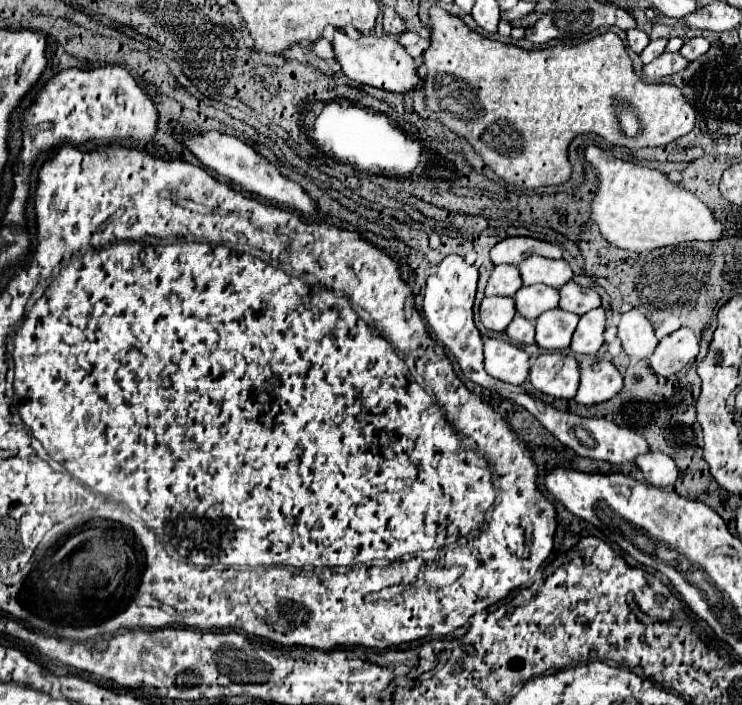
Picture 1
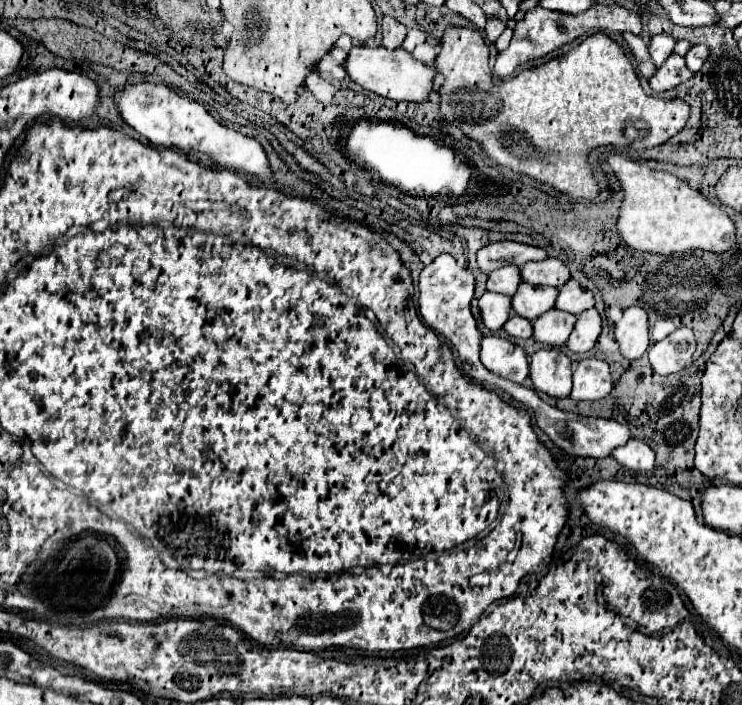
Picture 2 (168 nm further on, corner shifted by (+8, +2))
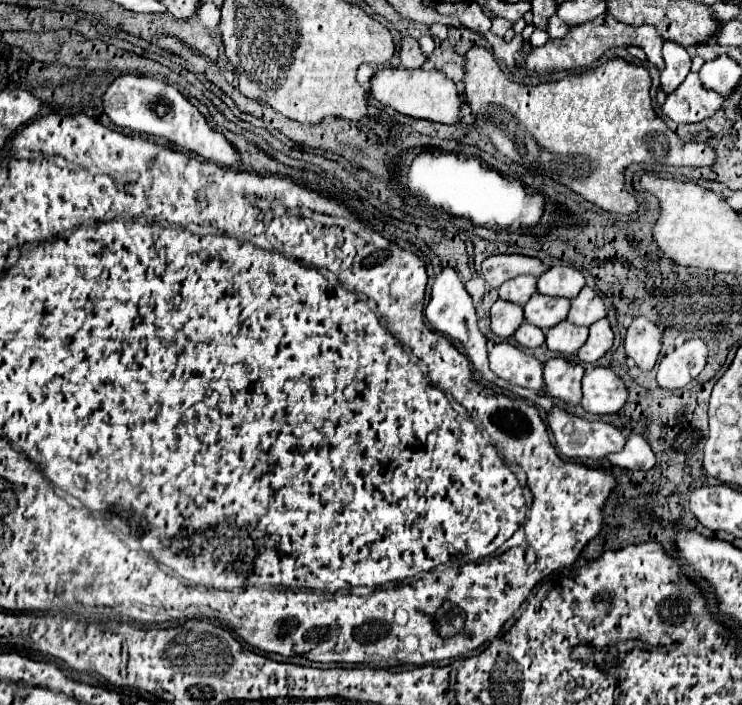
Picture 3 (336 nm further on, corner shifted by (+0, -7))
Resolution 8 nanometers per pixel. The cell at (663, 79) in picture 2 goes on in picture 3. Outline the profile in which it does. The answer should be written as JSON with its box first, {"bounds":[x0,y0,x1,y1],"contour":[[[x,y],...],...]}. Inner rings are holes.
{"bounds":[662,73,724,123],"contour":[[[688,73],[684,83],[668,95],[662,111],[676,123],[700,123],[720,111],[724,97],[702,87],[698,73]]]}

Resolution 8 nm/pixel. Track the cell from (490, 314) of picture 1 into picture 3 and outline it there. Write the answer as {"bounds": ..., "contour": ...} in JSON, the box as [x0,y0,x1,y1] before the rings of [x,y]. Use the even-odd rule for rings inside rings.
{"bounds":[490,299,524,339],"contour":[[[498,299],[494,305],[492,305],[492,311],[490,311],[490,325],[492,325],[492,331],[506,339],[510,335],[514,335],[514,331],[520,327],[520,323],[524,321],[524,309],[516,303],[510,303],[510,301],[504,301],[504,299]]]}

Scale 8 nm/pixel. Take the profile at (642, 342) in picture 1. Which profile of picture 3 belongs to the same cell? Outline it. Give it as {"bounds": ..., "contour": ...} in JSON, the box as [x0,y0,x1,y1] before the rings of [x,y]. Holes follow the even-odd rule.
{"bounds":[624,317,662,371],"contour":[[[636,317],[626,331],[624,347],[626,355],[632,357],[642,371],[650,371],[656,365],[662,347],[662,333],[646,317]]]}

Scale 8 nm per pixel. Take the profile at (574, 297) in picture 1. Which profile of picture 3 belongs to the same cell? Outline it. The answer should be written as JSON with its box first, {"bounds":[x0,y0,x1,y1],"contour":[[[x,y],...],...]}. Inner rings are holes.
{"bounds":[568,287,606,327],"contour":[[[584,287],[580,291],[580,295],[576,299],[572,299],[568,321],[572,321],[574,325],[590,327],[592,323],[596,323],[604,317],[606,317],[604,301],[590,287]]]}

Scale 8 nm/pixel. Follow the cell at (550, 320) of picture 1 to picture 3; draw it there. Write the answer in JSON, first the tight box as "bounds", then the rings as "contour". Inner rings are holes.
{"bounds":[546,321,588,355],"contour":[[[562,321],[552,329],[548,329],[546,345],[550,351],[572,355],[586,343],[586,337],[588,337],[588,327],[578,327],[572,325],[570,321]]]}

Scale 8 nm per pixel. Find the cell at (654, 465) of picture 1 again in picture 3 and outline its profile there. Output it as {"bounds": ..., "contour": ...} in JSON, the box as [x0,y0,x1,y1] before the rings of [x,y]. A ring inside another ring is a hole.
{"bounds":[608,435,656,471],"contour":[[[630,435],[626,439],[626,445],[620,453],[610,453],[608,461],[612,465],[618,465],[622,469],[642,469],[642,471],[648,471],[654,467],[656,463],[656,457],[648,445],[648,441],[642,437],[642,435]]]}

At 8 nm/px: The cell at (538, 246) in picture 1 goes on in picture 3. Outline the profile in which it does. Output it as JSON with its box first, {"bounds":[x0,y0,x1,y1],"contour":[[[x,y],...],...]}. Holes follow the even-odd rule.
{"bounds":[482,255,546,287],"contour":[[[492,255],[482,261],[482,273],[488,285],[500,287],[504,281],[516,275],[540,277],[546,271],[542,261],[524,255]]]}

